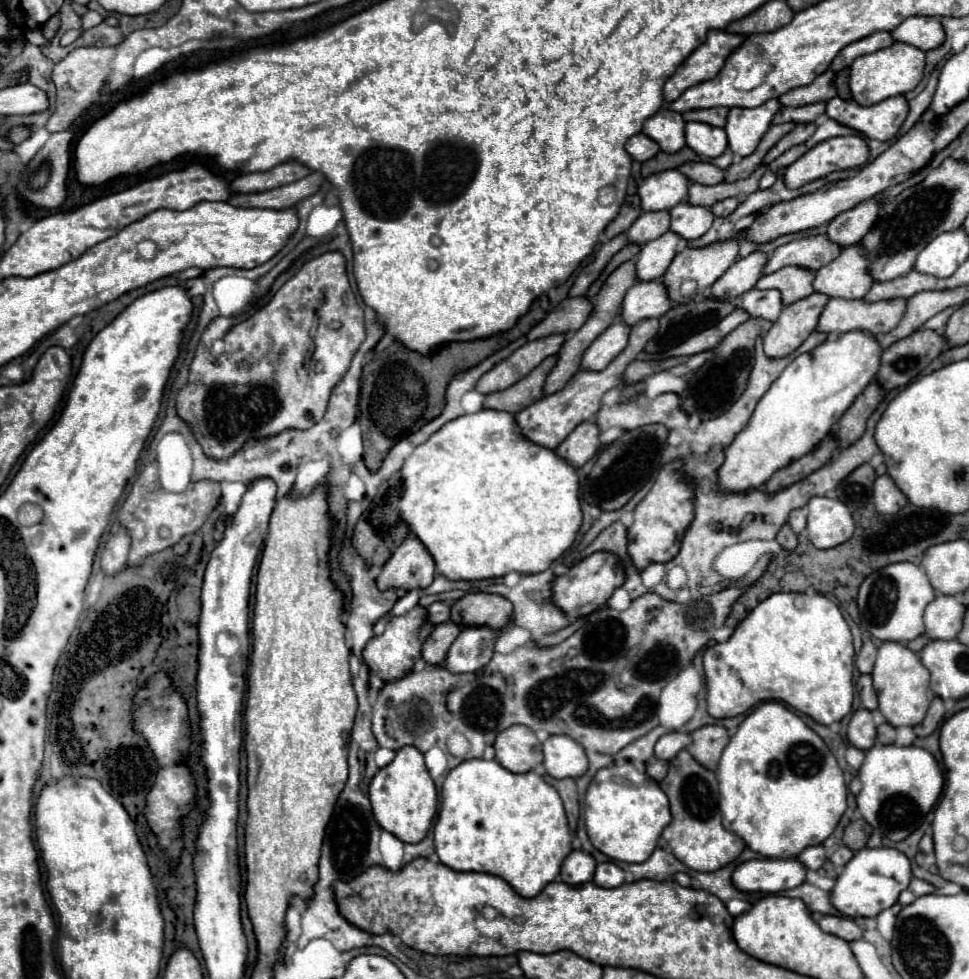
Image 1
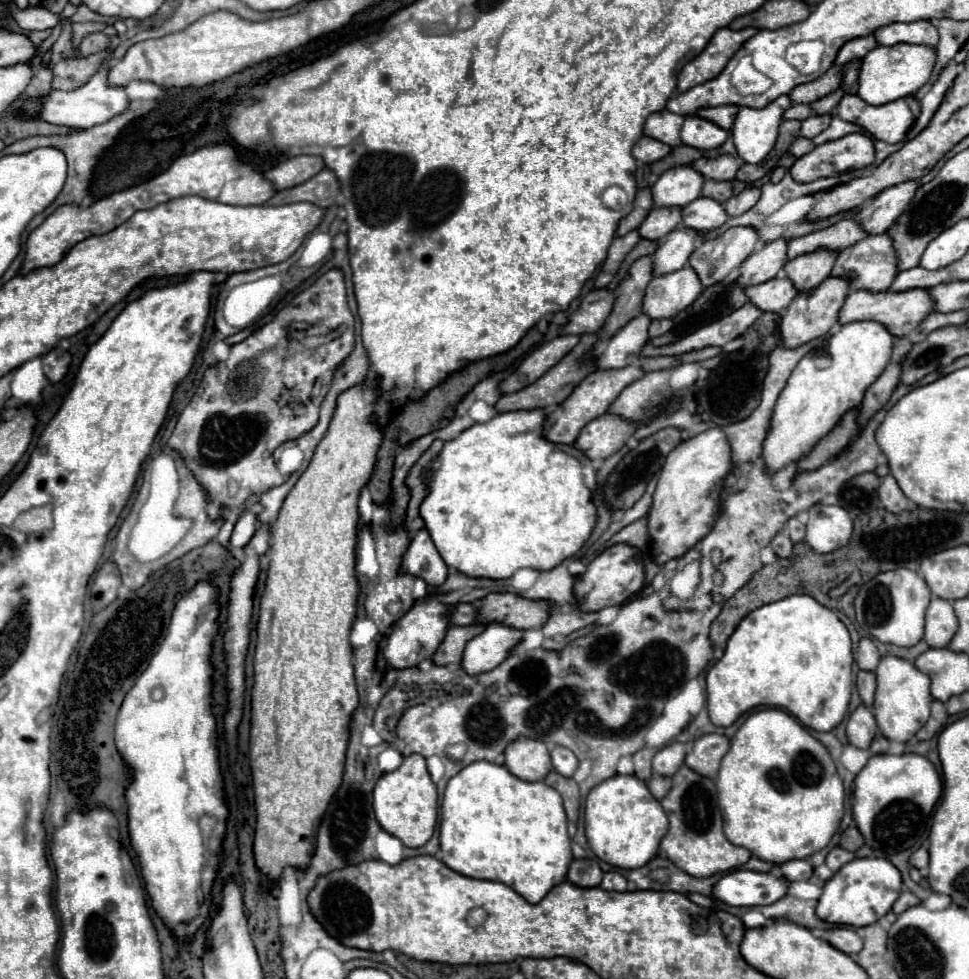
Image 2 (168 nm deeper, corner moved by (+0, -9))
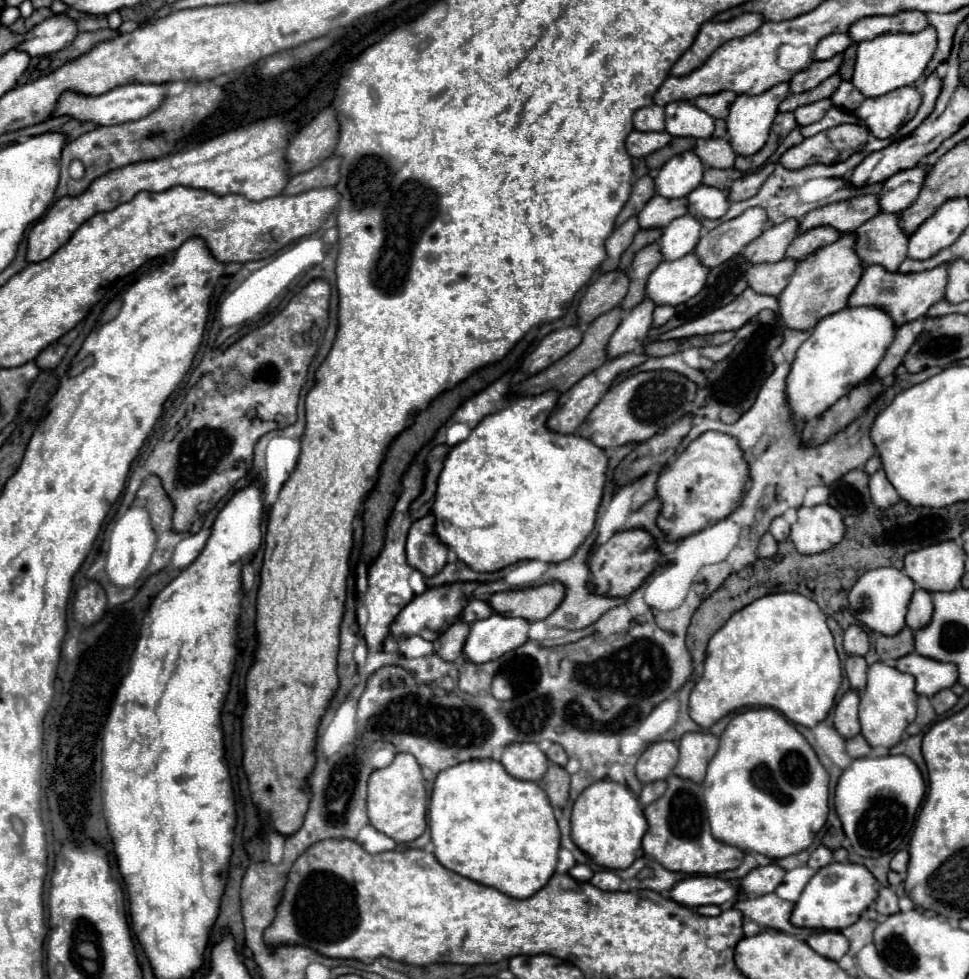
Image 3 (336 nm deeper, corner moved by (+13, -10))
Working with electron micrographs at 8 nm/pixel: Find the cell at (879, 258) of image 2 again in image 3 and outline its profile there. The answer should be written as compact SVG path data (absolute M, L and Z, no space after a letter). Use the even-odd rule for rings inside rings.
M879 212L871 220L867 220L855 232L855 254L859 256L863 266L883 266L887 272L897 272L899 264L907 258L907 236L897 226L897 214L883 214Z

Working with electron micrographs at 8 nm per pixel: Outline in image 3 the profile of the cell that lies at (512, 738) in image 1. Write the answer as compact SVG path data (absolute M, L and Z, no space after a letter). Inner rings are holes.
M513 742L505 746L501 764L513 778L519 780L539 780L549 766L545 754L535 742Z

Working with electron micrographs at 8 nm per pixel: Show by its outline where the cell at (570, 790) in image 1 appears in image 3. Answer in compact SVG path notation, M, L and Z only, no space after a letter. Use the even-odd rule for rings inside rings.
M555 764L549 766L545 776L537 782L549 796L551 806L563 808L569 798L569 774L565 768L557 768Z

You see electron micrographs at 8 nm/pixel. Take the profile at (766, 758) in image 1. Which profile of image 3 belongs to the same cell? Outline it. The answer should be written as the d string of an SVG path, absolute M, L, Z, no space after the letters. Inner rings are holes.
M755 708L731 718L703 780L713 836L729 846L779 860L807 850L829 814L829 774L815 750L773 708Z

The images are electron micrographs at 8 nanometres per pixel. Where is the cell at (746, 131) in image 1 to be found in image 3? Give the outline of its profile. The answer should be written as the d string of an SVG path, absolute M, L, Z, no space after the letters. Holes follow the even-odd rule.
M777 84L777 88L771 88L769 92L763 92L761 96L737 96L735 102L731 104L729 116L727 116L727 134L729 134L729 144L739 156L753 156L763 148L763 144L769 138L771 124L777 116L779 104L789 96L789 84Z

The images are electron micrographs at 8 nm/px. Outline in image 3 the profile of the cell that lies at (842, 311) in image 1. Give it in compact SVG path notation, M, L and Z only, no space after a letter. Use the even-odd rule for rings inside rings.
M869 266L863 270L863 276L859 284L855 286L853 294L849 296L849 306L875 306L885 310L897 326L903 326L907 322L913 322L917 318L923 318L927 310L939 302L945 294L947 284L947 266L933 268L929 272L919 272L913 276L905 276L901 272L887 272L881 266Z

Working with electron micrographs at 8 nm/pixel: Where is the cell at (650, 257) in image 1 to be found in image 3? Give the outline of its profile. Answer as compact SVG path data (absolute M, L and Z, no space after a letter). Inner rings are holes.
M685 214L673 220L663 230L663 236L659 238L663 260L669 260L669 262L679 260L689 252L693 252L695 244L699 242L699 232L701 232L701 222L691 214Z

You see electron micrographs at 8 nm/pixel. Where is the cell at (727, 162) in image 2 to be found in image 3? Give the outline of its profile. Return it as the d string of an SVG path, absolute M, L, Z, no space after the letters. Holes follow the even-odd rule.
M709 138L709 140L697 140L695 156L707 166L717 170L727 170L735 162L735 152L729 148L729 142L725 138Z

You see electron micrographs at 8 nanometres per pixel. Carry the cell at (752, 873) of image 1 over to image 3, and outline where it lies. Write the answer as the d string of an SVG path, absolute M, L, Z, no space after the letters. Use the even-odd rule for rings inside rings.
M691 876L675 884L669 896L677 904L687 908L705 906L705 904L723 906L727 902L735 904L739 900L739 888L733 886L729 880L721 880L713 876Z

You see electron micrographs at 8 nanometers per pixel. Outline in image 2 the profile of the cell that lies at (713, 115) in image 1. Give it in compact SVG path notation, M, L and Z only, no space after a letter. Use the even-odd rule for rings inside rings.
M722 105L722 107L704 107L702 111L698 111L700 117L720 125L722 129L730 129L734 119L736 119L736 113L738 113L740 107L734 107L734 105Z

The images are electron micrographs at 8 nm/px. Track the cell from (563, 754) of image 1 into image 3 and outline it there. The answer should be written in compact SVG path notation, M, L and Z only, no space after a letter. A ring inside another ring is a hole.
M551 744L551 748L545 754L547 754L547 760L557 764L557 766L565 766L567 764L567 754L559 744Z

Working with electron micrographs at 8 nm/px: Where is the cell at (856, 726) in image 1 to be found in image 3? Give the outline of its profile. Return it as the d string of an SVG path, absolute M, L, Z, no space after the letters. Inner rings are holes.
M849 690L841 702L835 706L835 730L845 738L855 738L861 732L859 718L857 718L857 708L859 708L859 694Z

